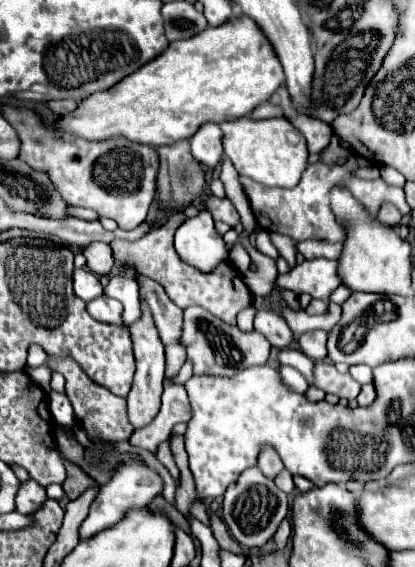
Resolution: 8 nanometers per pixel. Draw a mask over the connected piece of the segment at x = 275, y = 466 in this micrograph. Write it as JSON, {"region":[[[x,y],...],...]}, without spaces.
{"region":[[[264,447],[262,455],[258,457],[258,469],[260,469],[266,477],[274,479],[274,477],[284,469],[284,463],[278,459],[278,455],[274,455],[274,451],[270,451],[270,447]]]}

